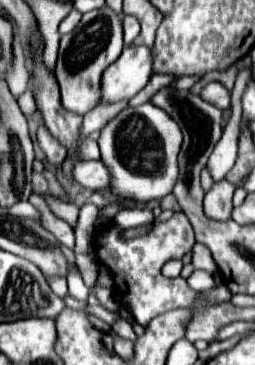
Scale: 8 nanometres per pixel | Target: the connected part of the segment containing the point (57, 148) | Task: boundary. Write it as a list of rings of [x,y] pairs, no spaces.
[[[44,123],[38,125],[38,145],[42,147],[46,161],[52,163],[54,167],[60,167],[60,159],[66,157],[66,147],[62,147],[62,143],[58,143],[58,139],[54,139],[54,135],[50,135],[50,131],[46,131]]]

